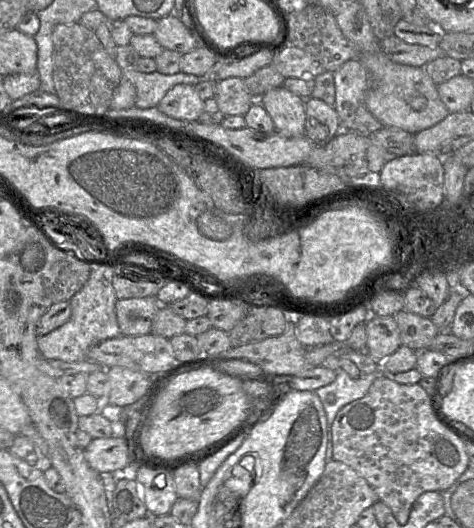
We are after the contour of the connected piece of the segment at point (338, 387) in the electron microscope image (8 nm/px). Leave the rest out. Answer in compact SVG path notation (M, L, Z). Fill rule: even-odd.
M340 368L336 371L336 378L332 383L326 386L322 386L314 391L321 400L326 414L326 462L333 459L333 442L331 428L337 412L346 404L364 397L374 380L380 374L384 374L381 368L374 373L360 373L360 376L354 379ZM329 393L332 393L335 396L335 401L333 403L329 403L327 400L327 395Z

